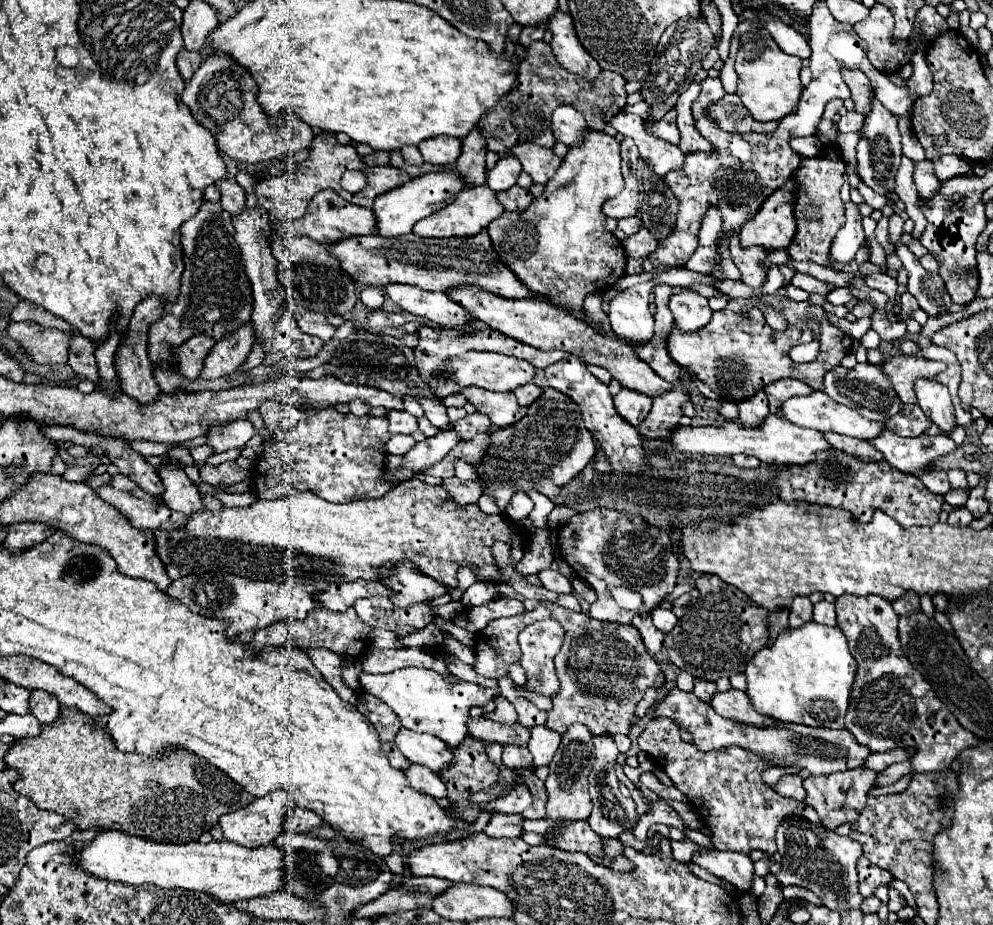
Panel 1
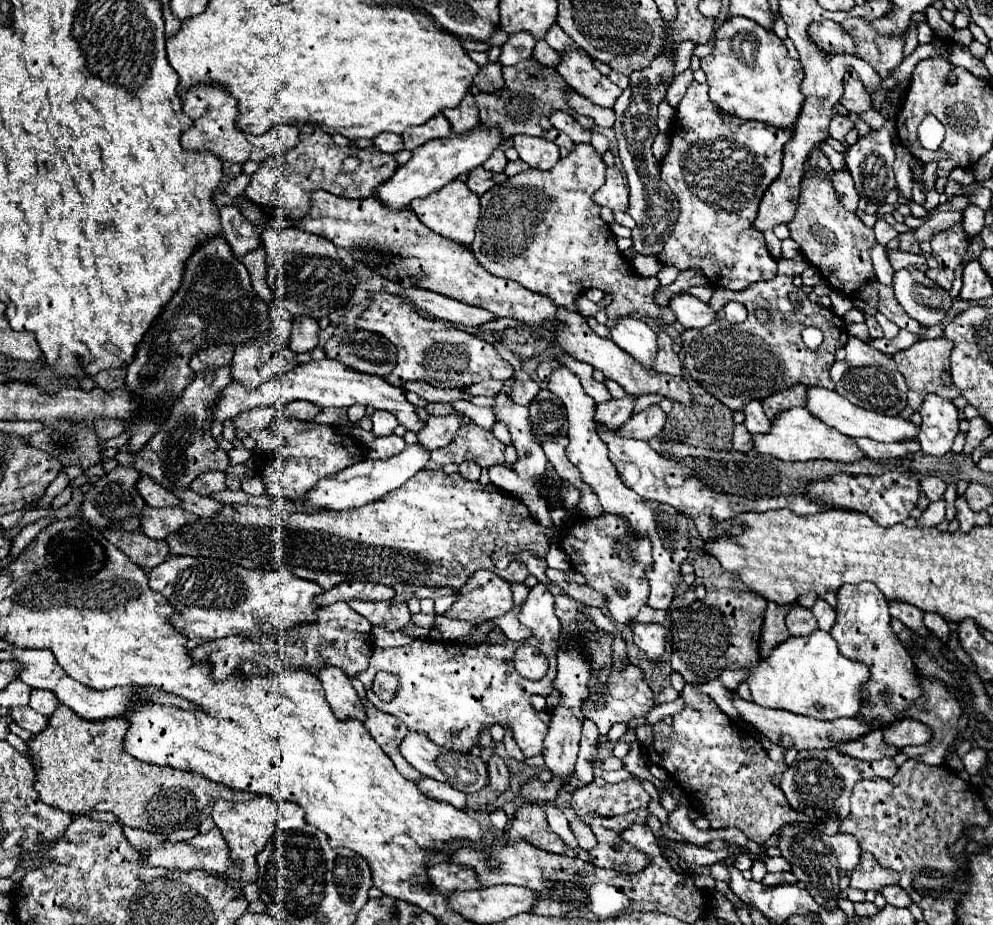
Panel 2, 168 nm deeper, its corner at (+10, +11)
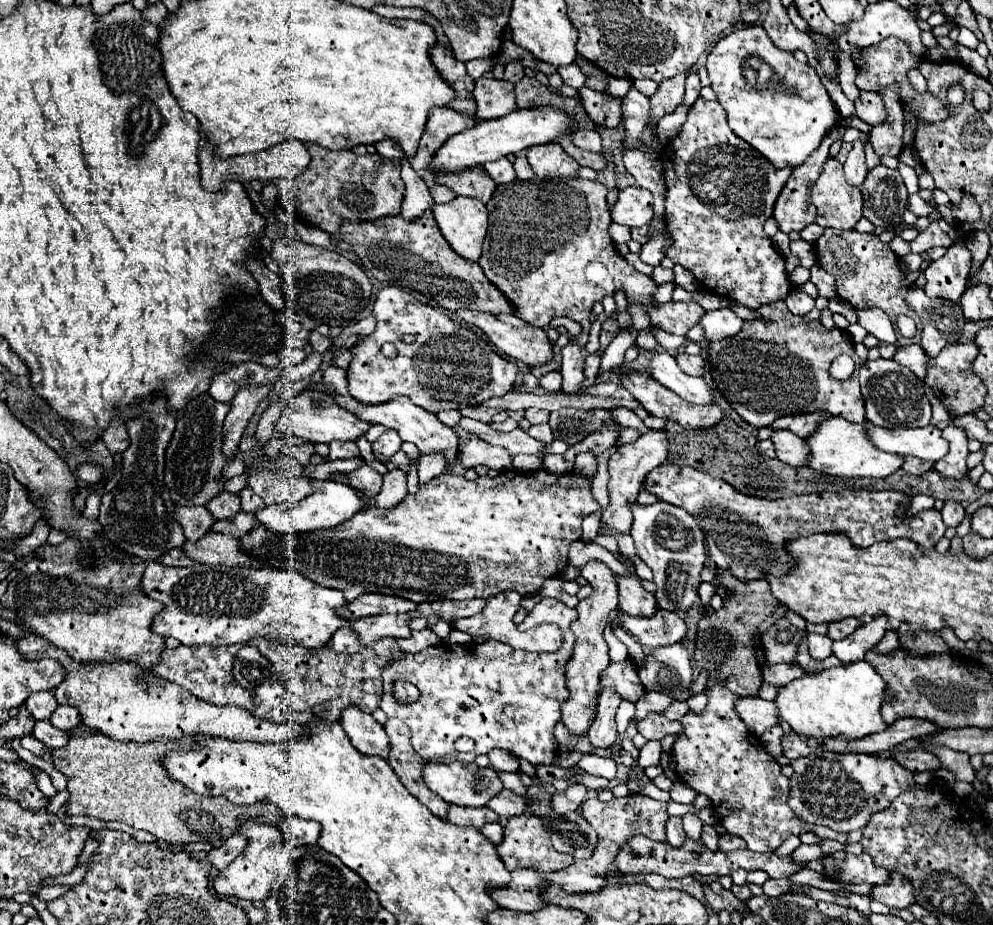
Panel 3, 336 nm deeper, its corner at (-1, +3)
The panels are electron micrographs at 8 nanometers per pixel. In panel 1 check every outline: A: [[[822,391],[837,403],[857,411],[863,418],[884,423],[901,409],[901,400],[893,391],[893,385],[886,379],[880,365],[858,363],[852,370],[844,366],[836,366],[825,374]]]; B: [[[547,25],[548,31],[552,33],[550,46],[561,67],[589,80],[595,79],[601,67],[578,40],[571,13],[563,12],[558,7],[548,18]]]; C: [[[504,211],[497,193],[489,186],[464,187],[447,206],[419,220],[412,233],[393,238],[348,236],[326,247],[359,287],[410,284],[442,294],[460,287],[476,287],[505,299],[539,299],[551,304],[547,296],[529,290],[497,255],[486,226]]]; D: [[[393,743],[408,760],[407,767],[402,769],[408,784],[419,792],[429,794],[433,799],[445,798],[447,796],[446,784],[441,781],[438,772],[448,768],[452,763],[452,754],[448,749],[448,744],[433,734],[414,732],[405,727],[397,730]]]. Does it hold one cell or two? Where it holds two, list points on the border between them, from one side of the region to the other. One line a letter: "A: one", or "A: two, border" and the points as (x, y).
A: one
B: one
C: two, border (486, 227), (472, 235), (451, 237), (429, 237), (411, 233)
D: two, border (408, 763), (421, 763), (437, 773)

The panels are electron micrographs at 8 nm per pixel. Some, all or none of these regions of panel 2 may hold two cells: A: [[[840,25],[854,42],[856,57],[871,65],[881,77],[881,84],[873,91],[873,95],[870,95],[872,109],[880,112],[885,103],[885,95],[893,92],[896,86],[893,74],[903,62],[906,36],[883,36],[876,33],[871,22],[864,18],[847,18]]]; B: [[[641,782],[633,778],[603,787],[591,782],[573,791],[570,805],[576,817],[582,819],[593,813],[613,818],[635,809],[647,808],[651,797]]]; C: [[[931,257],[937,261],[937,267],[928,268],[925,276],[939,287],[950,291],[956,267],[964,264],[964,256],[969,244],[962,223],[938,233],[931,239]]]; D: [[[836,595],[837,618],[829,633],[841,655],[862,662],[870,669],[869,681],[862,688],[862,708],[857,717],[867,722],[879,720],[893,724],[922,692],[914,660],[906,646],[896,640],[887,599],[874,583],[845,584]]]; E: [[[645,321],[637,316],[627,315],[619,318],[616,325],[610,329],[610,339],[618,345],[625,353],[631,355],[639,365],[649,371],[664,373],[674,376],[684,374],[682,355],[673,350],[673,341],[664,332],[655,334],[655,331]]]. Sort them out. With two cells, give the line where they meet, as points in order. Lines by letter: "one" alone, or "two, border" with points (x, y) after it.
A: one
B: one
C: one
D: one
E: two, border (658, 334), (657, 350), (653, 363), (654, 370)

